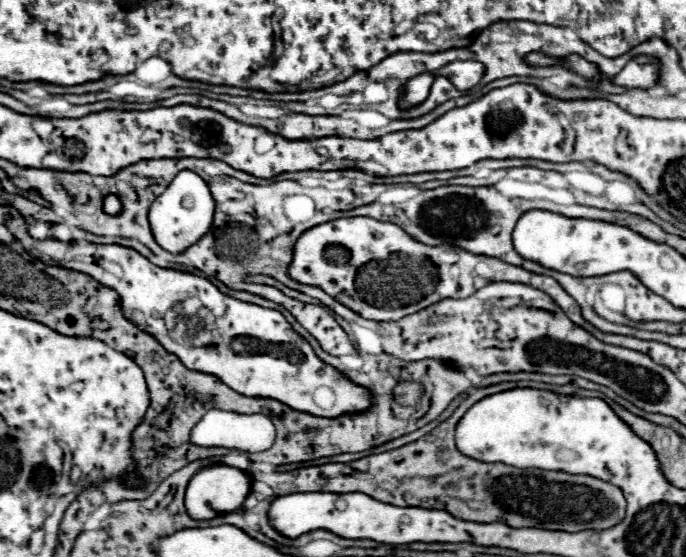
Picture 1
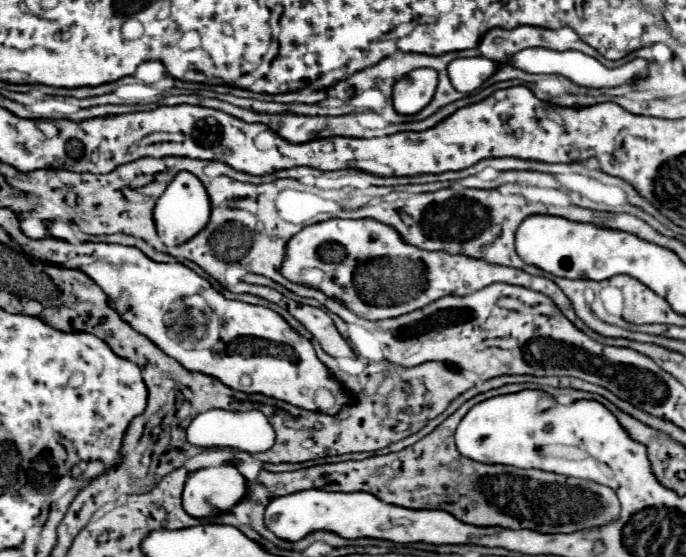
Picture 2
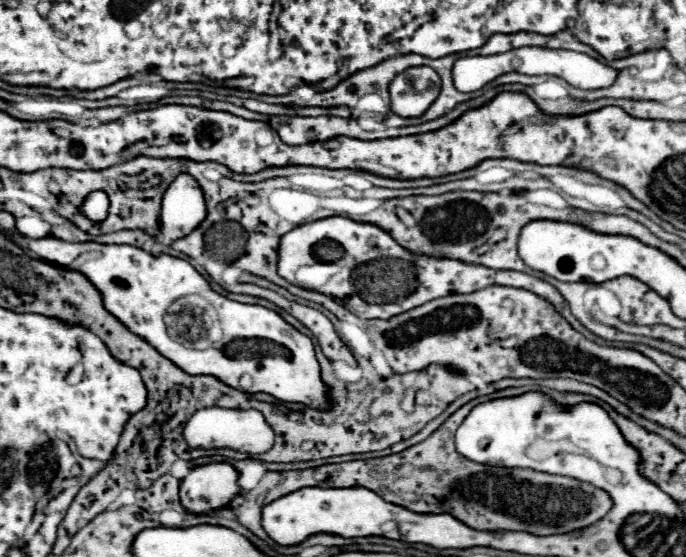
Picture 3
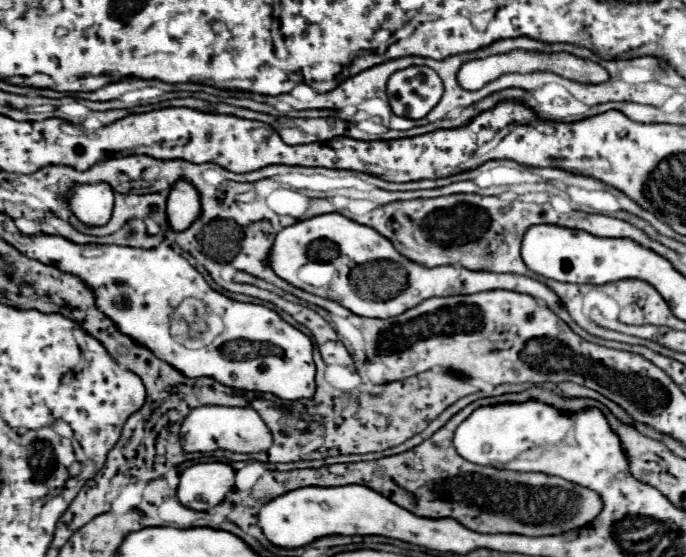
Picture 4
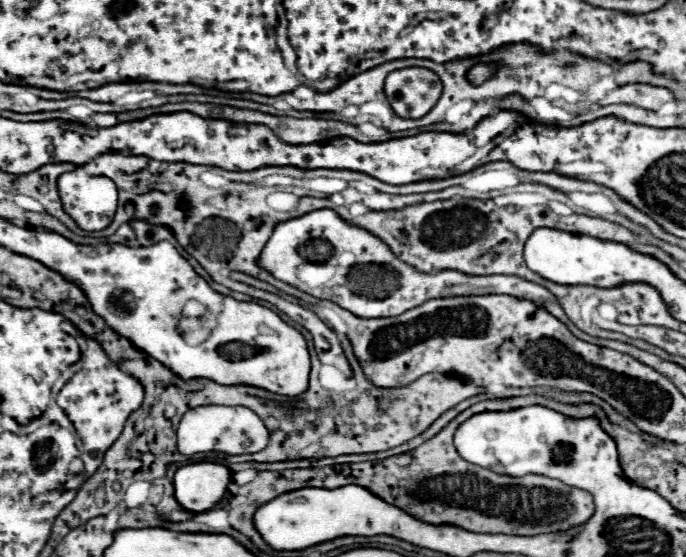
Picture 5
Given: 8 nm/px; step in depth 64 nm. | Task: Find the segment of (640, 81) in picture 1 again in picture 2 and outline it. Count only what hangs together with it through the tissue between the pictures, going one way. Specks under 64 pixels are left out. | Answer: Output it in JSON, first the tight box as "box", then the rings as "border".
{"box":[510,48,648,88],"border":[[[526,48],[526,50],[518,52],[510,62],[516,64],[524,72],[534,72],[534,74],[562,74],[562,76],[570,78],[574,84],[588,86],[588,88],[622,86],[622,84],[628,84],[628,80],[640,80],[640,78],[644,78],[646,72],[648,72],[648,62],[644,58],[634,58],[634,60],[626,62],[620,68],[606,68],[596,58],[586,56],[582,52],[576,52],[576,50],[556,52],[556,50],[544,50],[544,48]]]}

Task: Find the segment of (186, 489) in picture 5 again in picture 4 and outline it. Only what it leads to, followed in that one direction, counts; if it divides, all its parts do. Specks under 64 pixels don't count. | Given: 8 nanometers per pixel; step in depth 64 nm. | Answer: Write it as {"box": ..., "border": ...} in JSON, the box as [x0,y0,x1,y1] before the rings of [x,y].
{"box":[178,462,234,510],"border":[[[224,462],[194,464],[182,472],[178,500],[192,510],[210,510],[234,490],[234,470]]]}

